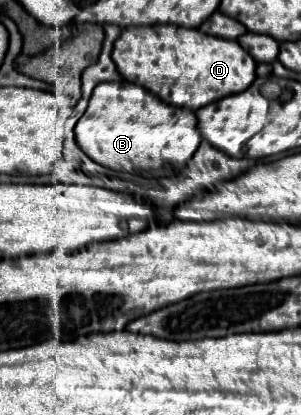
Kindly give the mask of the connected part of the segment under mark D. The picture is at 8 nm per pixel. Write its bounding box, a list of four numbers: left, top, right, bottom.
[112,25,256,109]

